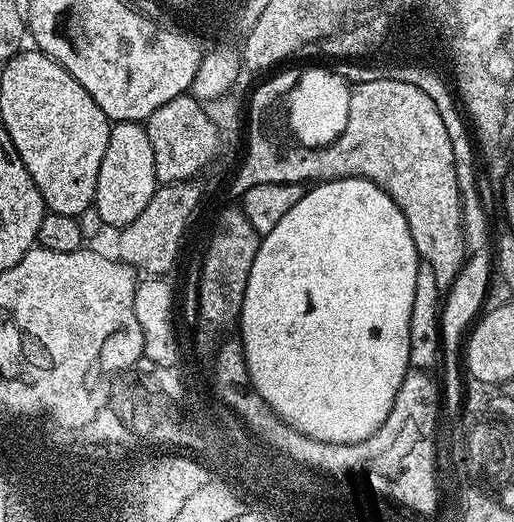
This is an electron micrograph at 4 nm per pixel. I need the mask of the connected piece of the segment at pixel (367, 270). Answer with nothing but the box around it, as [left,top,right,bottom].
[240,179,419,445]

